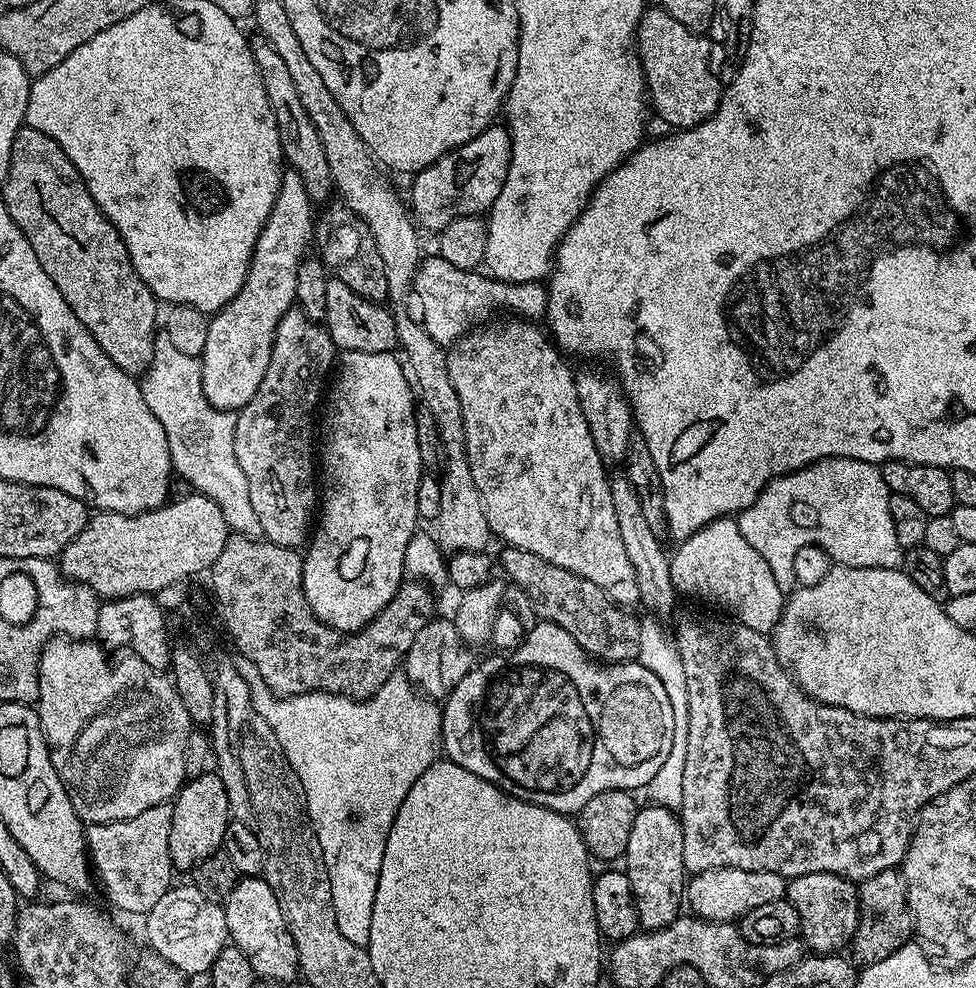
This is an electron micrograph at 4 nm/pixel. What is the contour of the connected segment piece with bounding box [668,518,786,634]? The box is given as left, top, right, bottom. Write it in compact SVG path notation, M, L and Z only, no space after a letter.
M735 519L711 520L702 530L675 545L668 565L670 578L681 597L693 596L704 604L721 608L738 624L750 626L755 632L771 633L784 608L786 594L774 582L766 558L742 538L742 530Z

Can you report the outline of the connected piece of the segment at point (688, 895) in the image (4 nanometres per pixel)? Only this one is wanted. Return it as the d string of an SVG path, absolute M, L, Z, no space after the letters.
M737 867L715 868L695 873L685 887L685 899L691 913L704 920L729 923L738 920L756 905L783 899L787 893L787 879L772 871L738 870Z

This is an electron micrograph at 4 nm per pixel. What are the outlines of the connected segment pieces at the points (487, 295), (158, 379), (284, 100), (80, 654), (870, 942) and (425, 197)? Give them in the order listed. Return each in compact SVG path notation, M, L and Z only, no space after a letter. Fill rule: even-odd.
M439 254L421 259L416 276L412 279L411 291L416 292L416 300L420 303L418 319L423 324L426 334L434 338L434 342L451 346L462 336L468 335L475 320L496 312L499 308L509 308L509 313L529 322L535 321L535 316L543 317L548 311L548 290L540 282L522 282L507 284L497 280L480 270L469 270L450 266Z
M162 330L157 331L156 341L152 347L152 357L148 371L142 377L140 386L146 398L146 406L158 422L162 422L162 430L166 430L166 442L170 446L172 470L189 484L189 489L199 495L210 498L222 510L222 518L226 518L229 529L241 536L253 538L261 535L258 514L254 514L254 506L250 503L250 486L246 482L246 474L242 474L242 466L238 466L238 454L234 454L234 430L237 413L220 412L206 398L206 390L202 390L202 366L198 356L182 354L170 342L170 338Z
M258 38L252 45L255 64L258 66L259 77L265 87L266 98L270 101L270 108L274 113L278 125L280 145L283 148L285 163L302 178L307 196L314 204L327 203L330 194L332 195L334 185L329 170L329 162L326 160L325 150L318 136L317 128L310 122L309 115L299 101L298 90L291 81L290 70L267 40Z
M55 636L40 655L40 689L36 695L34 707L40 713L40 729L44 732L44 740L48 743L50 762L74 806L85 825L109 824L115 820L134 818L134 814L142 814L142 810L150 810L150 806L167 804L176 793L184 787L186 777L182 766L182 754L186 754L186 738L194 731L192 720L186 714L186 706L182 706L182 698L178 698L175 684L163 671L146 666L142 658L131 654L124 654L121 660L111 664L109 653L99 643L92 640L74 640L66 636Z
M896 868L882 870L882 874L874 874L874 878L859 881L858 891L860 921L850 941L850 949L852 948L853 952L851 955L861 965L882 962L882 958L890 958L894 950L909 943L914 936L912 911L908 908L908 895L904 890L903 875Z
M496 127L482 130L482 134L470 142L458 146L411 177L410 212L421 229L429 228L433 234L439 234L458 218L480 216L491 209L498 194L502 194L502 182L506 182L512 157L512 139L507 127Z

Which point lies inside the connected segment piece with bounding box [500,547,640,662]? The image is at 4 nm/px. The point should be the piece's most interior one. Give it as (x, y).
(609, 633)

